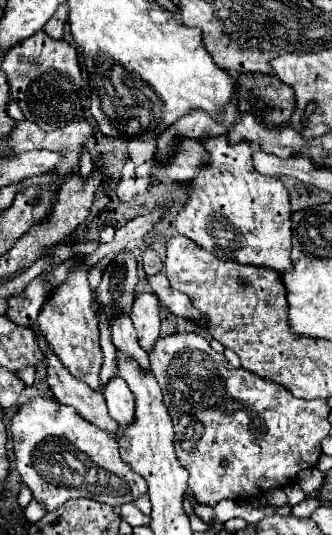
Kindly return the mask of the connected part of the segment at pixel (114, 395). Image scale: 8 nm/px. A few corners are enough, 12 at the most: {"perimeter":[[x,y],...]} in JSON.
{"perimeter":[[122,378],[104,388],[110,416],[128,428],[134,422],[134,396]]}

